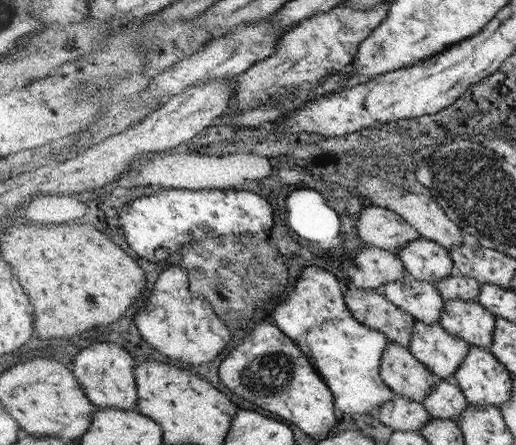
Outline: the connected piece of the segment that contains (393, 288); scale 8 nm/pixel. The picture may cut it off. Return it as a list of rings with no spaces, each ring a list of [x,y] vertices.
[[[409,272],[397,281],[390,281],[383,285],[380,290],[381,294],[391,303],[395,304],[399,309],[412,315],[416,321],[425,321],[427,325],[430,323],[440,323],[444,300],[437,291],[435,284],[428,281],[417,279]]]

